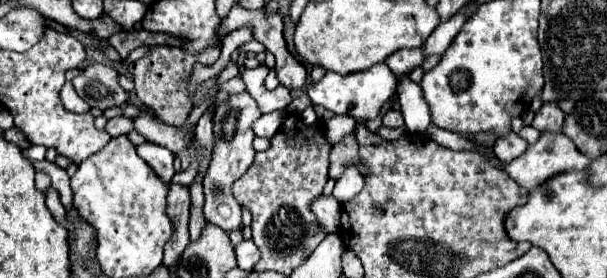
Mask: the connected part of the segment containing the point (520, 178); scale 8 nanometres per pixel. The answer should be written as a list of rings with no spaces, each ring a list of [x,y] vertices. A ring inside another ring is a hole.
[[[542,134],[540,140],[534,146],[530,146],[520,158],[512,160],[510,164],[500,162],[495,156],[485,157],[492,164],[504,168],[526,190],[532,190],[532,188],[540,186],[542,182],[550,180],[552,176],[558,176],[558,174],[564,174],[564,172],[572,172],[572,170],[584,170],[590,164],[590,158],[580,154],[578,148],[572,144],[572,140],[568,140],[568,136],[564,136],[564,134]]]

